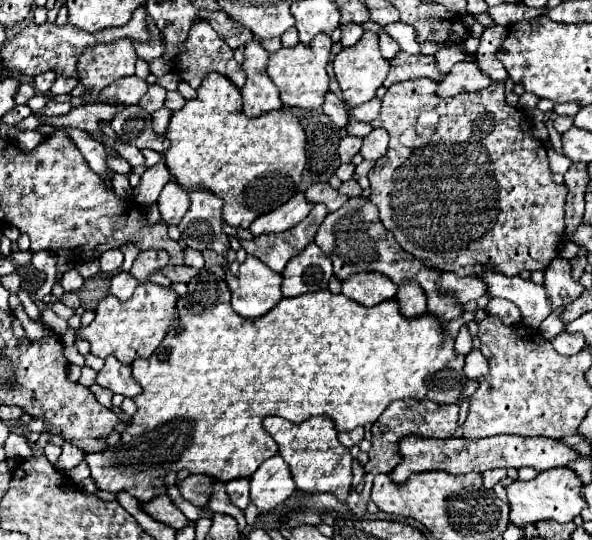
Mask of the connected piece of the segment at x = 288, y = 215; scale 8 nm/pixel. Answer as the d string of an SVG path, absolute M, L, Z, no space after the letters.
M296 193L292 199L288 199L284 205L278 209L266 213L264 217L258 217L252 225L250 231L252 235L262 235L262 233L282 233L298 225L310 211L314 203L306 201L304 193Z

